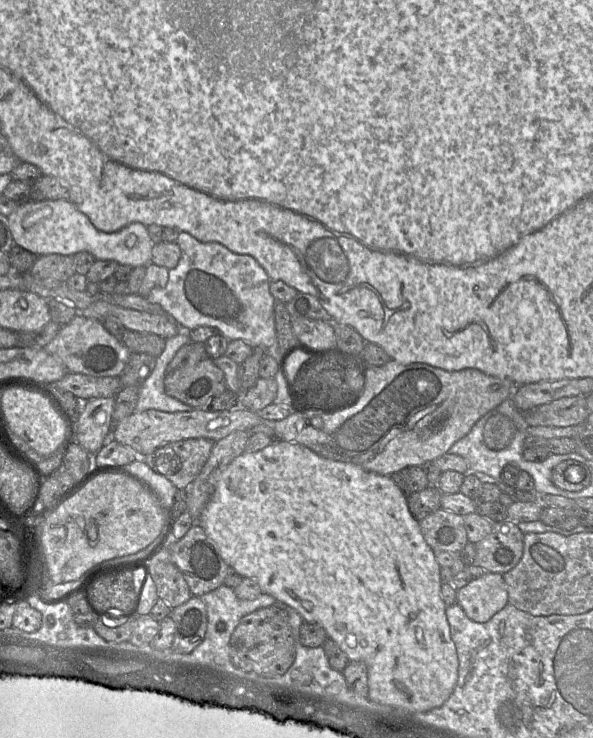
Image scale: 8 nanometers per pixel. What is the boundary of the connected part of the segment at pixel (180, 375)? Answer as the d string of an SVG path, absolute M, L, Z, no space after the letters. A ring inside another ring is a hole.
M190 342L182 346L168 364L164 374L167 395L194 409L208 409L212 400L227 390L225 375L205 350L204 344Z

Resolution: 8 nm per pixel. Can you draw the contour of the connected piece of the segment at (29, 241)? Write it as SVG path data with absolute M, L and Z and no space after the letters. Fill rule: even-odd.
M69 199L25 201L7 218L14 244L38 256L74 255L84 251L91 253L97 260L114 260L133 268L152 263L155 244L149 236L147 226L134 222L116 232L100 231Z

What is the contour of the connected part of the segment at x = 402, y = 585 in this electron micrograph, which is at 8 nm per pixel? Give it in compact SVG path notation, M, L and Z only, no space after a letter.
M274 440L258 452L243 452L227 465L197 523L201 524L207 536L218 546L221 557L229 567L243 577L255 579L263 593L294 608L305 622L319 623L350 661L366 664L370 700L412 712L428 712L443 705L449 698L457 683L459 661L446 617L447 606L441 598L441 567L423 537L419 521L409 510L407 494L390 476L365 470L353 463L322 457L298 443Z

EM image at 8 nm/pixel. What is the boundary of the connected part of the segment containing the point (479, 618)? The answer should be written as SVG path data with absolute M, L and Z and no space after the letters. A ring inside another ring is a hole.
M486 572L457 590L457 604L477 623L489 621L508 604L507 586L502 574Z

